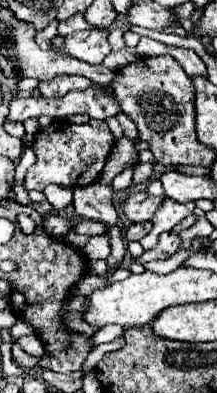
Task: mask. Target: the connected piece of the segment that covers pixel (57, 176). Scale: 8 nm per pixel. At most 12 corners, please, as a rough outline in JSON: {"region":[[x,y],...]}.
{"region":[[105,121],[35,135],[25,189],[91,185],[115,137]]}

